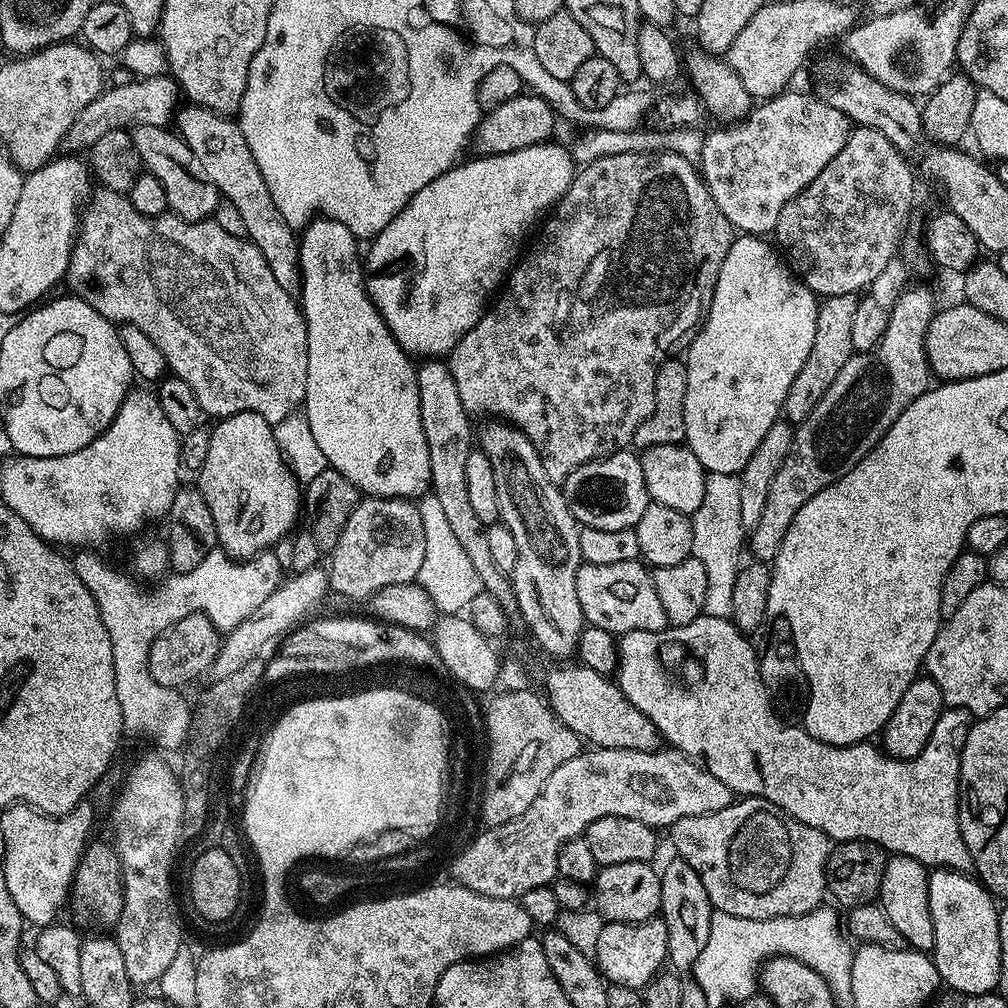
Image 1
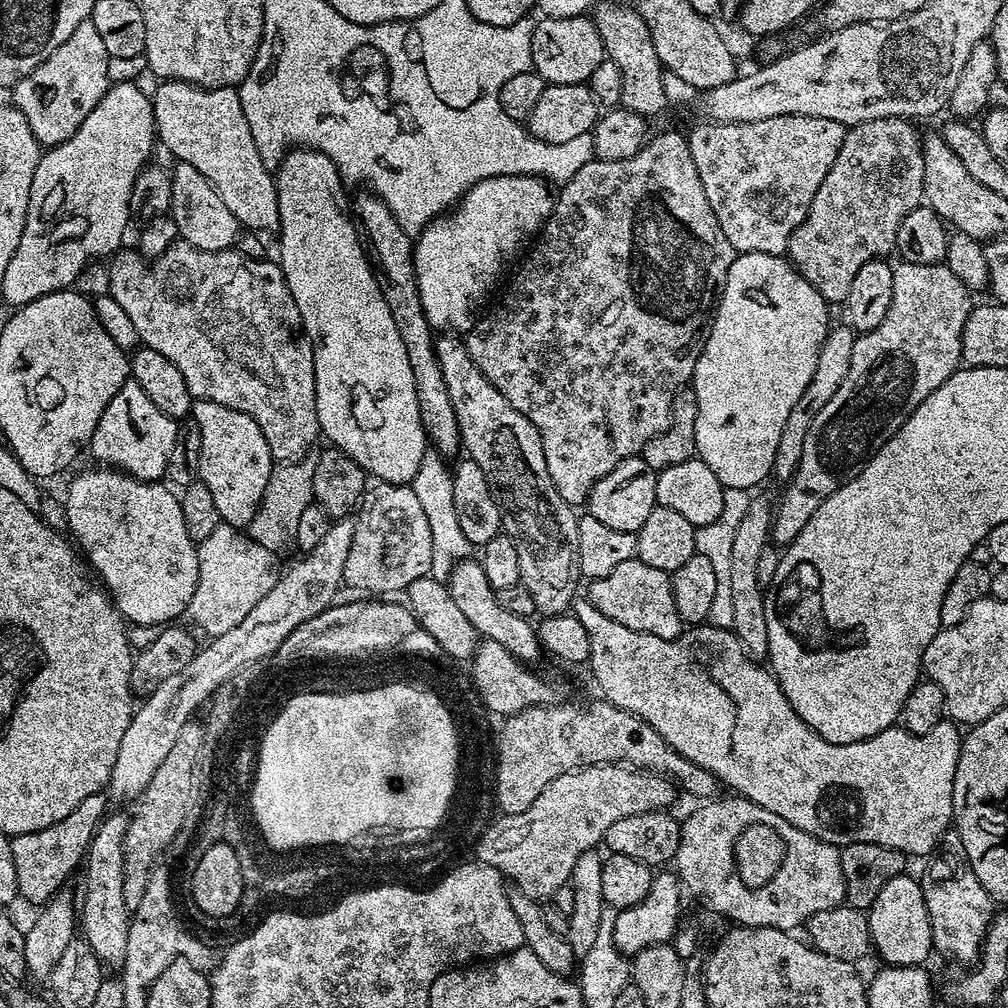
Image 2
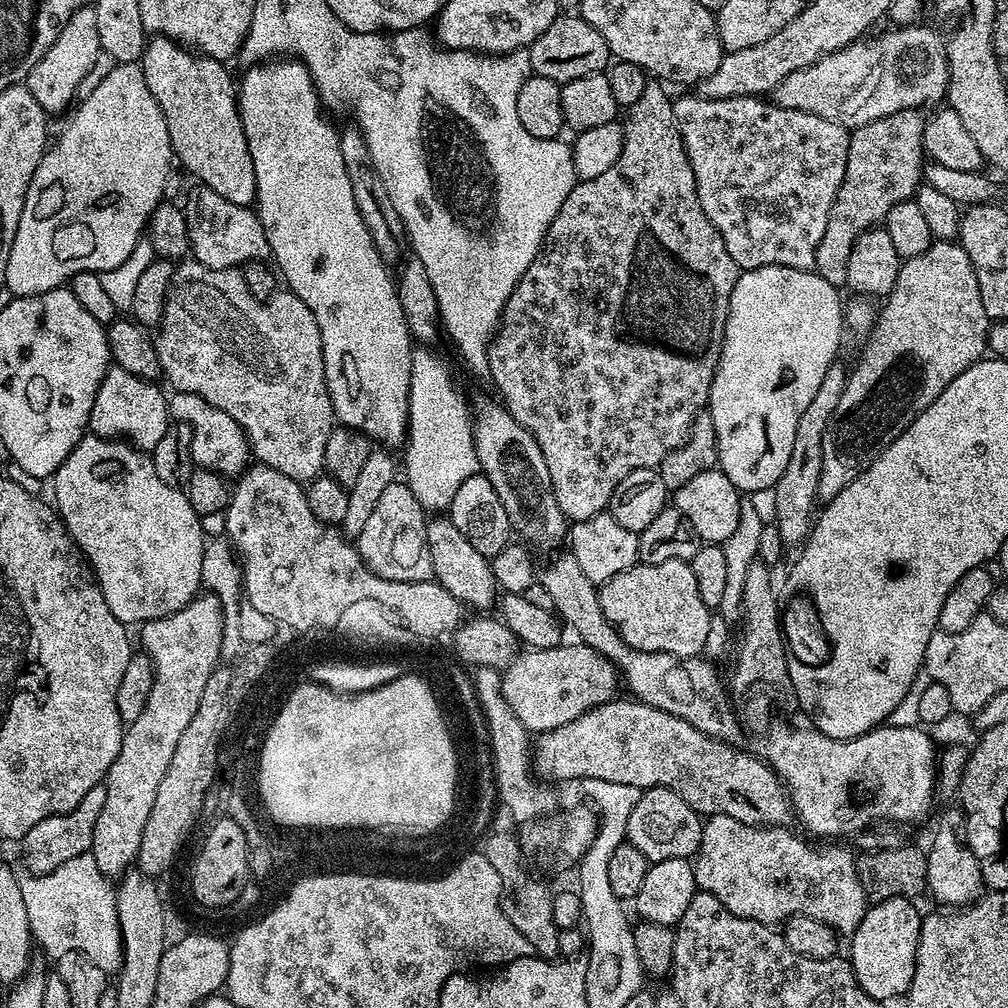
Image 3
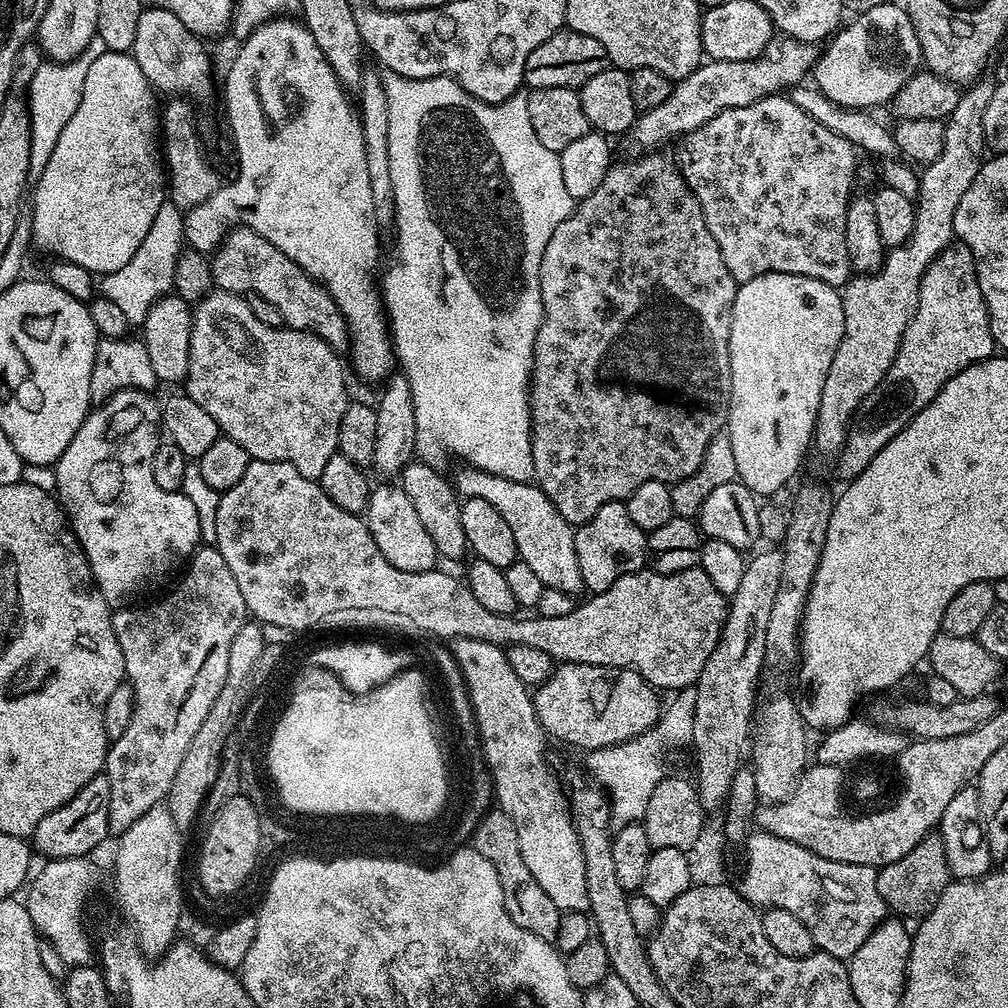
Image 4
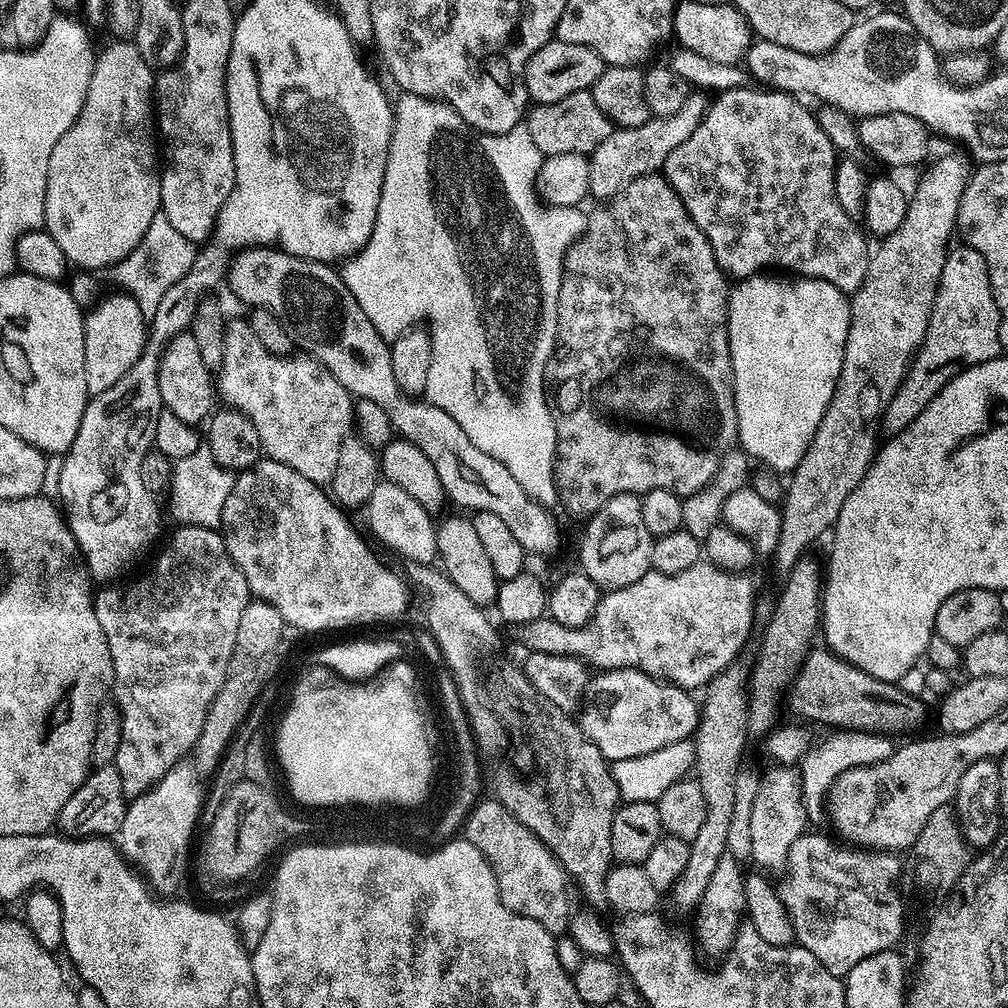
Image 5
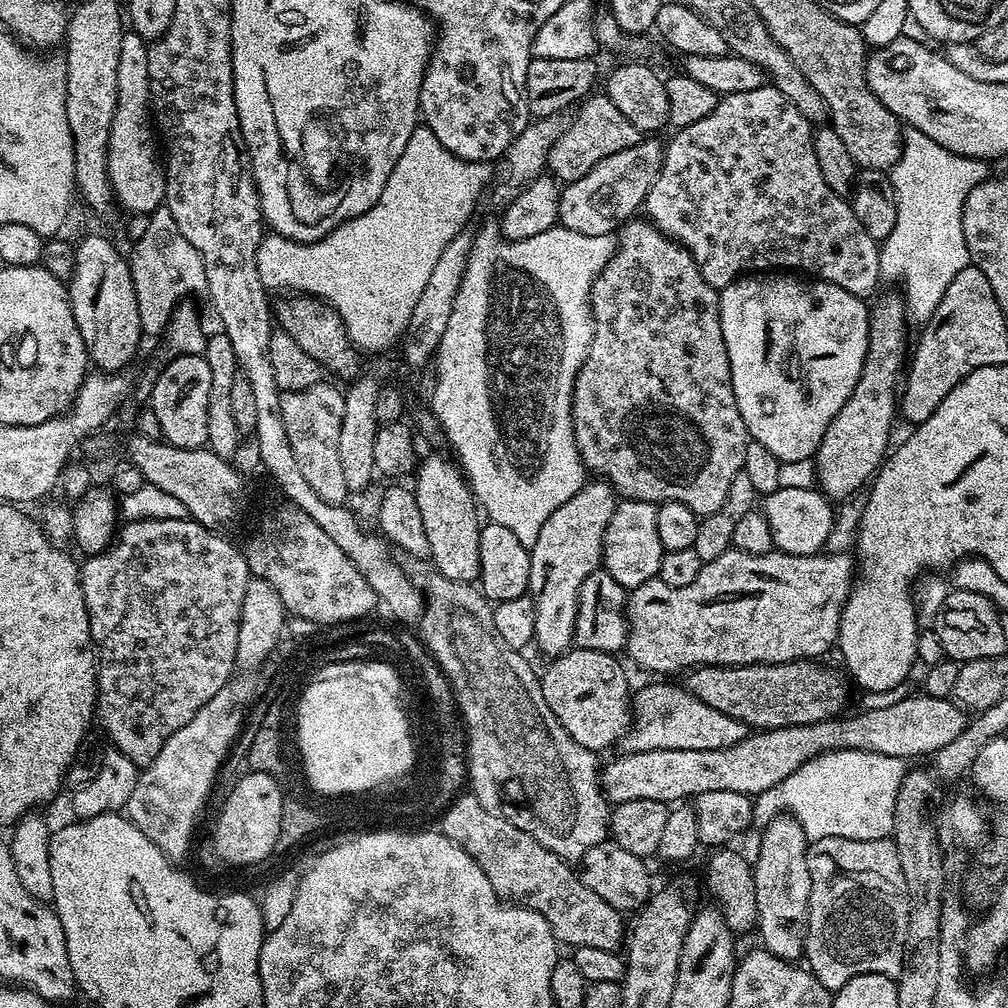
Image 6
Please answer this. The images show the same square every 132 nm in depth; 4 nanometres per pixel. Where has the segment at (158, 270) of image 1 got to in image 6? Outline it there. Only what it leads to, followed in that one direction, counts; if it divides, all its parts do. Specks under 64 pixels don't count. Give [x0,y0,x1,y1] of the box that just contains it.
[280,382,350,504]

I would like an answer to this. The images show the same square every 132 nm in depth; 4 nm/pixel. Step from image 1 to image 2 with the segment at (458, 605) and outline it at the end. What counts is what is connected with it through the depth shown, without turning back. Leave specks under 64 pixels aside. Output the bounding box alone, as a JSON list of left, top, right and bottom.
[410,450,474,581]

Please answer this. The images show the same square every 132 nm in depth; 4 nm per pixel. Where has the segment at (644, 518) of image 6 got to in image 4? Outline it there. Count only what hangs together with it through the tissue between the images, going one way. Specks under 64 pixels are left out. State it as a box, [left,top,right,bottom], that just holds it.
[575,500,649,594]

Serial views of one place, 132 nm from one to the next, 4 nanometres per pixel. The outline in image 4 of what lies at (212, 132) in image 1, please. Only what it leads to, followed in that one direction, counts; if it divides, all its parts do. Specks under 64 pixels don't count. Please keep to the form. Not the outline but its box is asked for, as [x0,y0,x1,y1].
[130,7,212,98]

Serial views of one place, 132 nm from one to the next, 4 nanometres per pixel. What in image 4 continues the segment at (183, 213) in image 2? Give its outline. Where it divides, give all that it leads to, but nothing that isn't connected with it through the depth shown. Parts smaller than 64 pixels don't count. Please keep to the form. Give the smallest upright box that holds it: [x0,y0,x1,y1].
[210,227,349,354]

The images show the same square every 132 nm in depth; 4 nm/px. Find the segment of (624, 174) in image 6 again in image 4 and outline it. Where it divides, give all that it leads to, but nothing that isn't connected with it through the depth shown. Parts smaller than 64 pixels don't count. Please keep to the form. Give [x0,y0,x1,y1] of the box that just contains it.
[630,38,817,150]

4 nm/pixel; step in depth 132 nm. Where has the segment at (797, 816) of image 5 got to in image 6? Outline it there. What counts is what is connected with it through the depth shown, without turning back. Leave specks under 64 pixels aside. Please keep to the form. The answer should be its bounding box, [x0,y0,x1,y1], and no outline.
[752,814,810,961]

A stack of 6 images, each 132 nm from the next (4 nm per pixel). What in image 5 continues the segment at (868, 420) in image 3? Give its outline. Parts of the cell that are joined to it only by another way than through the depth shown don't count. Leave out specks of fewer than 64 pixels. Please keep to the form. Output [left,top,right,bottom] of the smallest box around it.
[882,247,1001,434]

